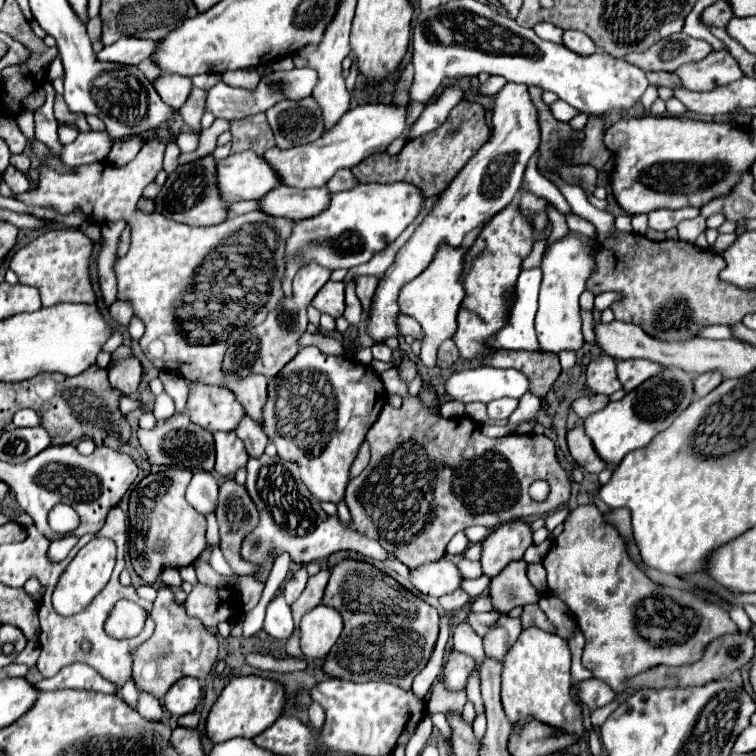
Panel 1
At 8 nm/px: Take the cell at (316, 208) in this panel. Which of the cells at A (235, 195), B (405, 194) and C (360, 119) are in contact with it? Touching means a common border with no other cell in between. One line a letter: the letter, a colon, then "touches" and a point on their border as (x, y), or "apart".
A: touches (269, 191)
B: touches (320, 212)
C: touches (303, 188)

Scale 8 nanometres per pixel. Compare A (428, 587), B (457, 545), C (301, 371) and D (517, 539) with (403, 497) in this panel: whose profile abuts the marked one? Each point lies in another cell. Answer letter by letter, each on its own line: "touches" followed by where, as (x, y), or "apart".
A: touches (429, 562)
B: touches (450, 540)
C: touches (374, 422)
D: touches (506, 522)

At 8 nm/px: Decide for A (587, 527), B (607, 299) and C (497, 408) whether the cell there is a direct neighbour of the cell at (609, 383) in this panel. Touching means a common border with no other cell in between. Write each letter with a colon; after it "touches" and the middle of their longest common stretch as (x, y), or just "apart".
A: apart
B: apart
C: apart

